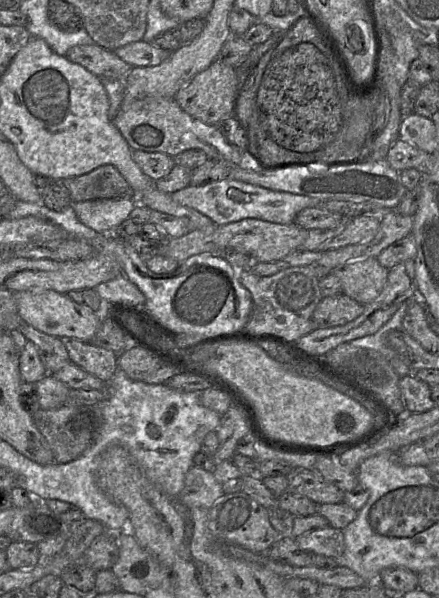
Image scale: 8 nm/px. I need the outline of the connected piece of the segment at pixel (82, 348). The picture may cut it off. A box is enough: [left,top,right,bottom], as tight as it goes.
[60,336,118,383]

